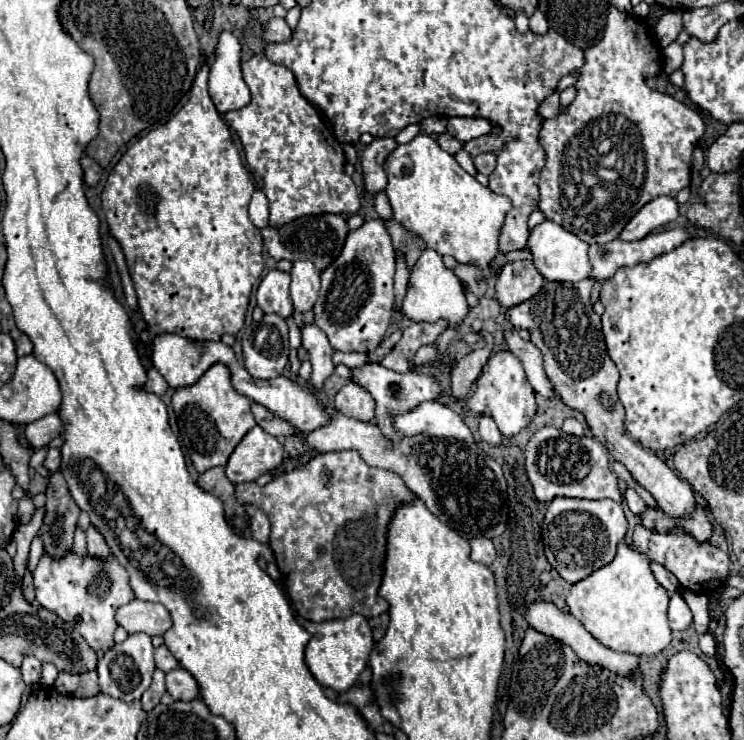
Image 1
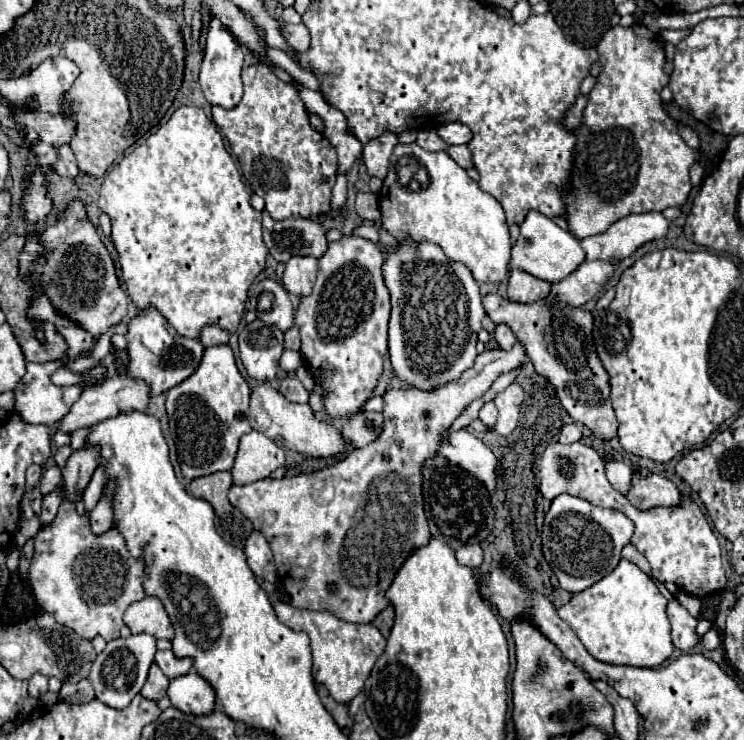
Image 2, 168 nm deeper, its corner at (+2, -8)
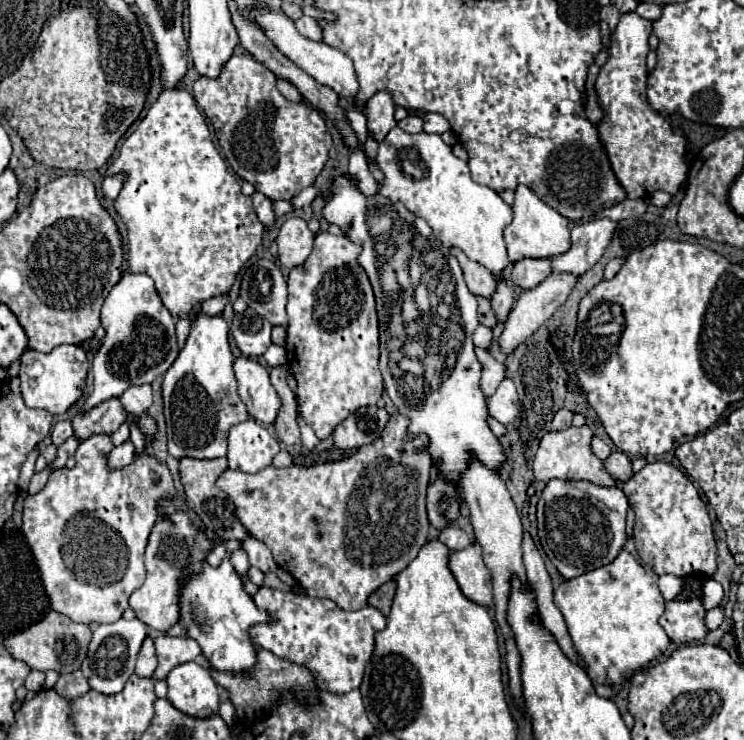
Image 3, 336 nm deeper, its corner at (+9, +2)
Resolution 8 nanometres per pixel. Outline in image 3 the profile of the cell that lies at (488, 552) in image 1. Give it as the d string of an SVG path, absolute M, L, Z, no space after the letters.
M448 526L446 530L442 530L440 536L438 536L438 540L442 544L446 544L450 550L462 550L462 548L470 546L468 534L464 530L460 530L458 526Z

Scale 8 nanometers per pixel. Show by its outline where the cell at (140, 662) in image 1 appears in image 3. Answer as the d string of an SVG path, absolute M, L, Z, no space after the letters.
M120 618L112 624L100 624L98 630L92 634L88 656L84 658L80 668L82 674L86 674L90 688L100 694L118 694L124 688L126 680L134 674L136 656L140 652L144 638L146 638L146 626L138 618L134 620Z

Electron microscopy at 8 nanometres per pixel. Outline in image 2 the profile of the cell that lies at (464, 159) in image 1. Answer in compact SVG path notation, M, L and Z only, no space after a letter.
M449 146L449 148L447 148L447 154L449 154L457 164L461 164L461 168L465 168L465 170L473 168L471 152L469 152L467 146Z

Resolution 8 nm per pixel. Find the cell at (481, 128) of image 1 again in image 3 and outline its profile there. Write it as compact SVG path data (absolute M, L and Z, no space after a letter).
M424 114L424 132L444 134L448 130L450 130L450 124L442 114Z

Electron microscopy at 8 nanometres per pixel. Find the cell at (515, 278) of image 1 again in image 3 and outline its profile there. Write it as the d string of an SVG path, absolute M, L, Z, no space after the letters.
M524 258L512 268L512 282L524 290L536 288L542 280L552 274L548 258Z

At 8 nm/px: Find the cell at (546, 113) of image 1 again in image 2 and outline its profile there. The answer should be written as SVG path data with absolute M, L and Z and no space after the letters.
M579 96L577 102L565 112L563 124L565 124L567 130L573 130L573 128L577 128L581 124L581 112L583 112L583 108L585 108L585 96Z

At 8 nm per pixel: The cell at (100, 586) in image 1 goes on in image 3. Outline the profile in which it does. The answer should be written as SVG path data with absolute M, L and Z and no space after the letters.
M94 434L82 440L76 450L76 466L52 470L46 486L24 500L22 532L40 570L50 604L56 612L82 624L108 624L124 614L130 594L142 586L146 576L144 548L158 518L158 498L174 498L172 474L162 460L144 454L130 466L112 470L108 466L110 450L114 450L110 434Z

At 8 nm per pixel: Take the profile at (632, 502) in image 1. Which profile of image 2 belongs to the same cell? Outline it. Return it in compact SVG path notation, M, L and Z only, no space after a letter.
M609 460L605 470L611 486L617 488L617 492L621 492L623 496L627 496L631 490L631 474L633 474L631 466L627 466L623 460L613 460L613 462Z

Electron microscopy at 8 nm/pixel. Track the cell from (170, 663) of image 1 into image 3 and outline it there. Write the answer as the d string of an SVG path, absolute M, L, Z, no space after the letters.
M160 636L154 640L156 642L156 656L158 656L158 668L154 670L152 678L154 680L166 680L172 668L178 664L194 660L202 650L198 642L186 636Z

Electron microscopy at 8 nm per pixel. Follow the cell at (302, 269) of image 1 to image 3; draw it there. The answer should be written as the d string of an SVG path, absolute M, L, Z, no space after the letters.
M290 216L280 226L276 244L278 244L278 260L286 268L294 268L294 266L300 266L312 252L314 234L310 232L304 218Z

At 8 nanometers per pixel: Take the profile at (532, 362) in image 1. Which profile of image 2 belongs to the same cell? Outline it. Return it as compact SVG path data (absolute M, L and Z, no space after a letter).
M499 324L499 326L495 328L495 340L497 340L497 346L499 346L499 348L513 348L513 344L517 342L515 334L513 334L511 328L505 326L505 324Z

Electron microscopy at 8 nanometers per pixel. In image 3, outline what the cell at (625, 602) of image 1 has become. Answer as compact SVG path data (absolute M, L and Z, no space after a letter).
M622 550L608 566L596 568L572 580L564 580L554 590L554 604L564 614L572 646L586 664L586 672L594 684L622 684L626 678L630 678L630 674L648 666L670 646L670 638L658 624L658 618L664 614L664 598L660 588L650 572L626 550Z

